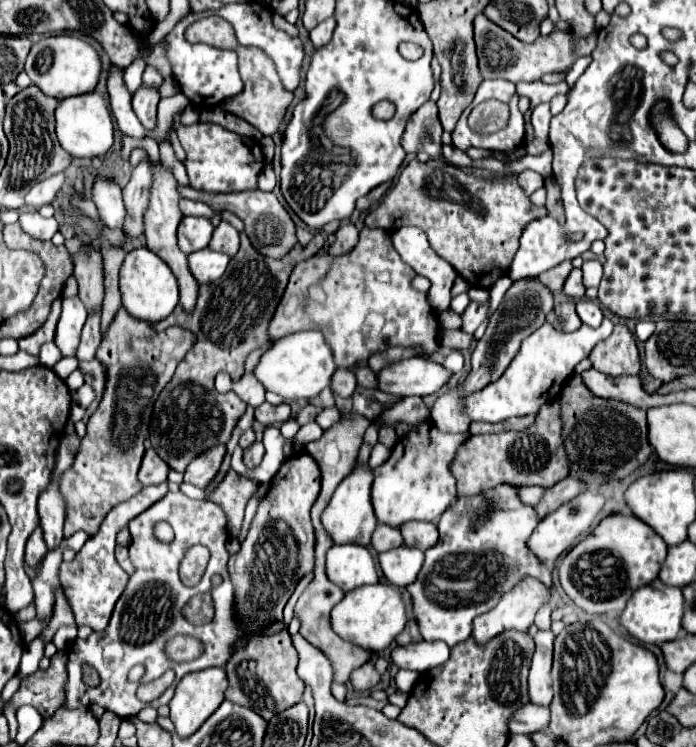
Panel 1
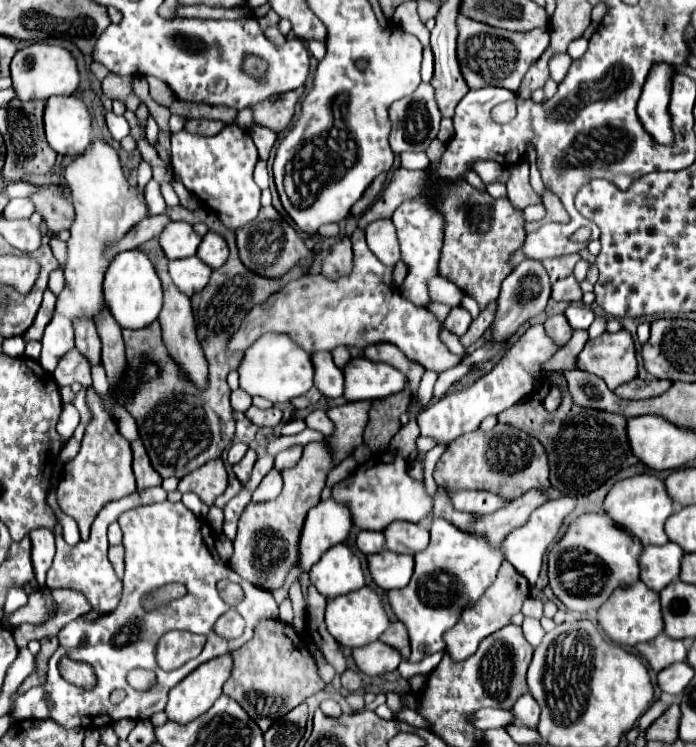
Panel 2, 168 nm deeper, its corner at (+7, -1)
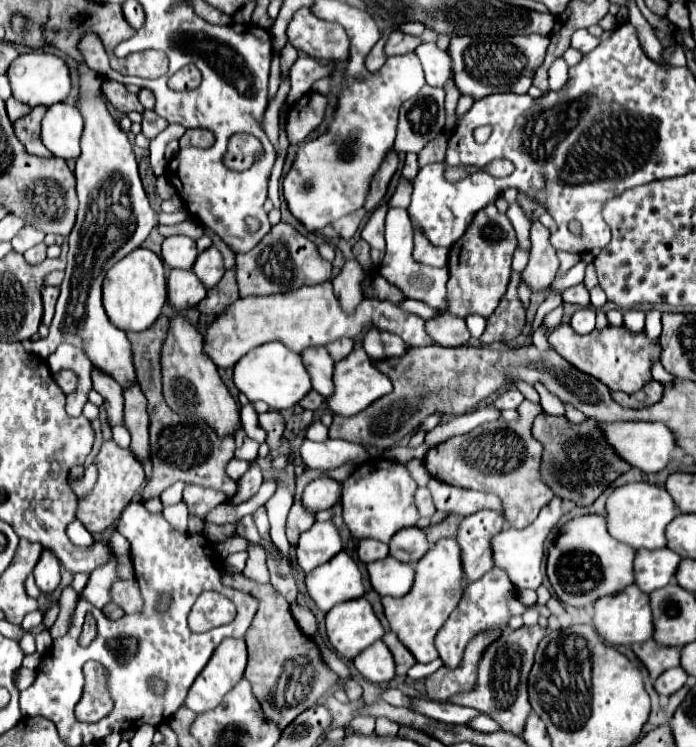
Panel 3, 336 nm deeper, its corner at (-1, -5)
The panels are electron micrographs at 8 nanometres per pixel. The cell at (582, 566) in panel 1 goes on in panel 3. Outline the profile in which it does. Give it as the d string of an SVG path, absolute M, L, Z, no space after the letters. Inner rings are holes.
M589 513L567 521L561 535L547 553L547 577L555 595L573 607L589 607L595 599L619 593L633 583L635 549L615 541L607 533L607 523L601 515Z

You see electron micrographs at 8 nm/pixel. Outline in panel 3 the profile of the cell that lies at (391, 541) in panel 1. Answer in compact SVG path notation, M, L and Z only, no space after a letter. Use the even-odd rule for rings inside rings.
M361 539L357 545L357 555L363 563L379 561L379 559L385 559L389 555L389 545L381 543L377 539Z

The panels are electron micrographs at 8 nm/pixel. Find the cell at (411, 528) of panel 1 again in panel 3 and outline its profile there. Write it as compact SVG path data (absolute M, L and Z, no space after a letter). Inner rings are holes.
M407 527L399 533L395 533L395 537L389 541L389 555L403 561L403 563L409 563L409 565L415 565L429 549L429 541L425 537L425 531L419 529L419 527Z

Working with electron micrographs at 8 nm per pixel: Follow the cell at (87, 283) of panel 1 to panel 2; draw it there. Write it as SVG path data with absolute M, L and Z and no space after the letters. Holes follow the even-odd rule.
M87 317L75 319L75 347L81 353L87 353L91 365L97 365L101 361L101 339L97 335L95 323Z

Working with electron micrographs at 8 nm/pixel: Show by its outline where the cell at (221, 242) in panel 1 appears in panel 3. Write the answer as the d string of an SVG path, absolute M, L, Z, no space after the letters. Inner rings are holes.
M213 245L213 247L209 247L207 251L199 253L193 269L195 269L195 275L199 277L199 281L201 281L207 289L211 289L211 287L215 287L215 285L219 283L219 279L221 279L223 273L225 273L225 269L223 269L223 255L221 255L219 249Z

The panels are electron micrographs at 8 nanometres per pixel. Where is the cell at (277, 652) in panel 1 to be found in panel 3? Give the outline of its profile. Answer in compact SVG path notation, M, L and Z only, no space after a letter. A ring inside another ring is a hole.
M225 569L221 571L221 581L223 585L249 593L259 601L259 609L253 617L253 623L245 633L249 649L245 677L251 681L253 693L263 705L267 719L275 721L281 729L285 729L297 715L307 711L307 707L313 707L321 695L325 695L333 685L337 685L339 677L321 663L315 643L305 637L295 625L289 611L289 601L281 593L277 593L271 583L261 585L253 579L247 579L239 573L229 573Z

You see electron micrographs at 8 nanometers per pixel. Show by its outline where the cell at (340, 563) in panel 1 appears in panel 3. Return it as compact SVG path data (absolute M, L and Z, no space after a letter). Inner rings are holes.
M345 551L307 573L305 589L323 613L333 609L337 603L363 597L365 591L361 571Z

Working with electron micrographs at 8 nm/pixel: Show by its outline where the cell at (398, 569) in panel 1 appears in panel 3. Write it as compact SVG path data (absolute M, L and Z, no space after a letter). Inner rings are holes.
M391 555L369 563L367 573L369 573L371 587L381 597L383 595L391 595L391 597L407 595L415 577L415 569L409 563L401 563Z

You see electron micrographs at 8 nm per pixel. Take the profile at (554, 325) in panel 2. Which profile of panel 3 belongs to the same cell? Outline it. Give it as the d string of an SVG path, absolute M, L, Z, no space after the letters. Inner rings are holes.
M561 323L555 331L549 333L547 339L563 359L567 359L579 371L599 379L611 391L627 391L627 393L639 391L643 385L647 385L653 379L651 377L651 365L661 355L659 339L653 341L643 331L633 333L625 325L623 327L611 327L609 325L603 329L595 329L587 335L577 335L571 329L571 325Z

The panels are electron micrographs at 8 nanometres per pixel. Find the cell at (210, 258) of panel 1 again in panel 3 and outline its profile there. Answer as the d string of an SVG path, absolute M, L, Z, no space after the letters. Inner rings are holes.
M173 269L167 279L167 303L177 311L195 307L207 295L205 287L197 281L193 271Z

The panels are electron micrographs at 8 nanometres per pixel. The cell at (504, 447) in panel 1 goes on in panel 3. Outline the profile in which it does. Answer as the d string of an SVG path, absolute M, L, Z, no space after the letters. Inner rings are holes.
M523 401L519 411L521 419L515 423L507 423L503 419L483 423L469 433L455 435L445 443L429 449L423 465L433 479L447 485L499 495L509 525L523 529L537 519L539 511L551 501L553 491L539 477L543 445L539 445L539 441L535 441L535 437L531 435L531 423L535 415L541 413L541 405Z

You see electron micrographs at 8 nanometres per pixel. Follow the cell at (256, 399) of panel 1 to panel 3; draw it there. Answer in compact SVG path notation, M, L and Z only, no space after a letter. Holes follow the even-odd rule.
M247 403L245 407L241 407L241 423L243 423L243 431L247 433L249 439L253 439L257 443L265 443L267 431L259 425L257 413L255 413L255 409L253 409L251 403Z

